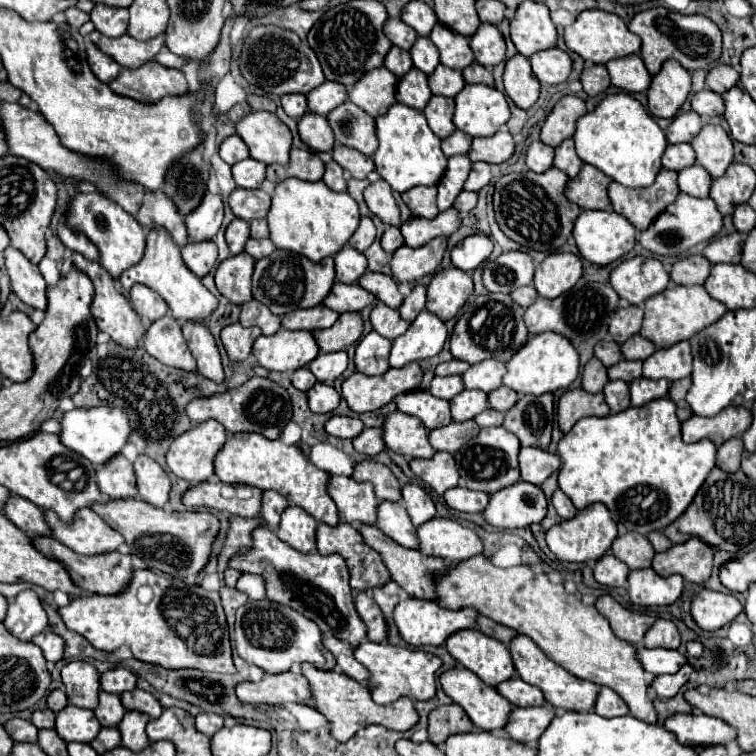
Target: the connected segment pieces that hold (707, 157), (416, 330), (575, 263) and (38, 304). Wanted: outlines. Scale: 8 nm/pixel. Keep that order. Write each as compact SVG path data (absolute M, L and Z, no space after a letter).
M703 125L691 147L695 149L695 161L711 177L721 177L733 163L733 141L721 125Z
M421 311L411 323L405 335L393 341L391 349L391 367L403 367L411 361L421 361L435 357L447 339L447 327L429 311Z
M551 253L545 257L533 277L533 287L545 299L555 299L557 295L569 291L581 279L583 267L581 259L573 253Z
M15 247L5 249L5 267L11 277L11 287L15 295L33 309L47 309L45 279L37 265L33 265L21 251Z

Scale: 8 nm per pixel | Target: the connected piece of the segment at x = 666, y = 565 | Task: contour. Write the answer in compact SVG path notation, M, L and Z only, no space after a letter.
M689 539L681 545L673 545L669 551L655 553L653 565L657 575L681 575L685 581L691 583L705 583L711 575L713 567L713 551L707 543L699 539Z

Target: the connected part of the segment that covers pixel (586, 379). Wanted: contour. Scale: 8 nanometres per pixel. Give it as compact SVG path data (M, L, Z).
M597 357L589 359L589 363L583 369L583 377L581 377L583 389L589 391L589 393L601 393L607 381L609 381L607 367Z

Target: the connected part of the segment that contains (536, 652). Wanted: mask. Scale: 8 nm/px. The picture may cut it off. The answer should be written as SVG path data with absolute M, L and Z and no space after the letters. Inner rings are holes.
M517 635L511 641L511 657L515 663L515 669L519 673L519 677L525 683L531 683L535 687L539 687L545 695L545 701L551 703L555 709L563 709L563 711L593 711L597 695L599 695L599 685L593 685L589 681L581 681L575 675L571 675L569 671L565 671L563 667L559 667L557 663L553 663L529 637L525 635Z

